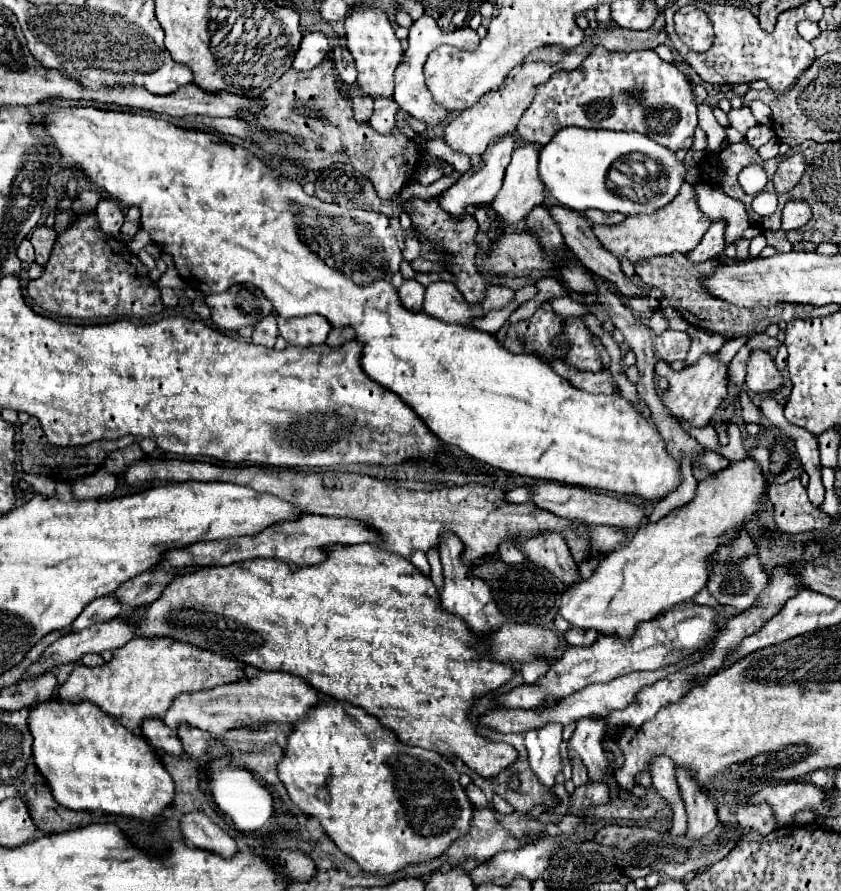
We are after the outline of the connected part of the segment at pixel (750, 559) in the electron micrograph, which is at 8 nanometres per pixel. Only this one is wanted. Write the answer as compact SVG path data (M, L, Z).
M756 554L744 556L740 562L718 566L714 560L708 564L708 592L720 602L730 604L738 612L754 608L762 590L768 588L770 574Z

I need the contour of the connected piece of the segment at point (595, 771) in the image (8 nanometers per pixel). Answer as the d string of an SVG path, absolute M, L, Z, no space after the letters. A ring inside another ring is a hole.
M580 718L576 722L576 730L568 740L568 748L576 750L588 768L588 776L594 782L608 782L610 792L618 788L616 780L608 772L608 760L602 750L604 738L604 720L596 718Z

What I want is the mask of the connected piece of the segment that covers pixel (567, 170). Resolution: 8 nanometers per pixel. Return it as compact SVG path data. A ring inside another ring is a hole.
M566 126L560 128L548 144L540 148L540 164L538 164L538 174L546 190L566 208L584 212L588 208L596 208L602 212L620 212L626 216L632 214L650 214L662 206L666 206L680 190L684 182L686 168L682 162L676 160L674 152L666 150L652 138L638 134L638 132L614 132L614 130L584 130L576 126ZM640 152L646 156L658 156L660 166L666 168L666 190L660 192L660 196L650 198L648 202L632 202L624 196L616 196L606 188L606 176L612 166L612 162L620 156Z

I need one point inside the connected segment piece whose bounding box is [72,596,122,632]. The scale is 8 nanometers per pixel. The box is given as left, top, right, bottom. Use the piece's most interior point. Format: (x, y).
(104, 609)

